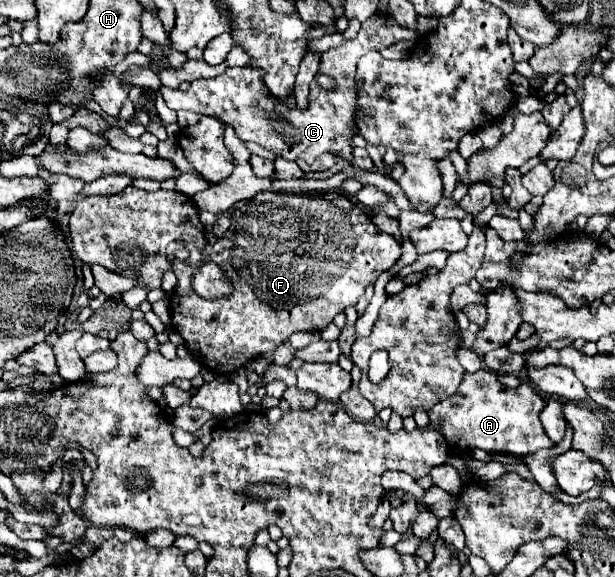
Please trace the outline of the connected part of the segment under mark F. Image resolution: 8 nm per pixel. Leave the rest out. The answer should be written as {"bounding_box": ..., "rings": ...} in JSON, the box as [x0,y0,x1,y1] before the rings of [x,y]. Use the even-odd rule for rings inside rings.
{"bounding_box":[170,192,402,370],"rings":[[[260,192],[254,198],[244,202],[244,212],[232,214],[232,228],[230,234],[234,238],[214,238],[208,234],[210,248],[206,256],[210,260],[222,264],[230,280],[234,280],[234,296],[226,300],[200,300],[200,296],[190,288],[190,274],[194,274],[196,267],[183,260],[176,260],[176,278],[178,284],[172,292],[170,312],[172,312],[172,326],[184,338],[186,346],[192,348],[194,354],[210,368],[222,370],[236,370],[248,364],[250,360],[274,350],[280,342],[290,338],[294,332],[320,332],[324,330],[336,314],[344,312],[348,306],[356,306],[358,300],[364,296],[366,286],[374,284],[376,278],[386,272],[402,254],[400,244],[386,232],[382,232],[374,222],[372,216],[350,198],[342,198],[340,192],[320,192],[320,194],[286,194],[286,192]],[[346,242],[346,260],[332,260],[314,254],[334,254]]]}

